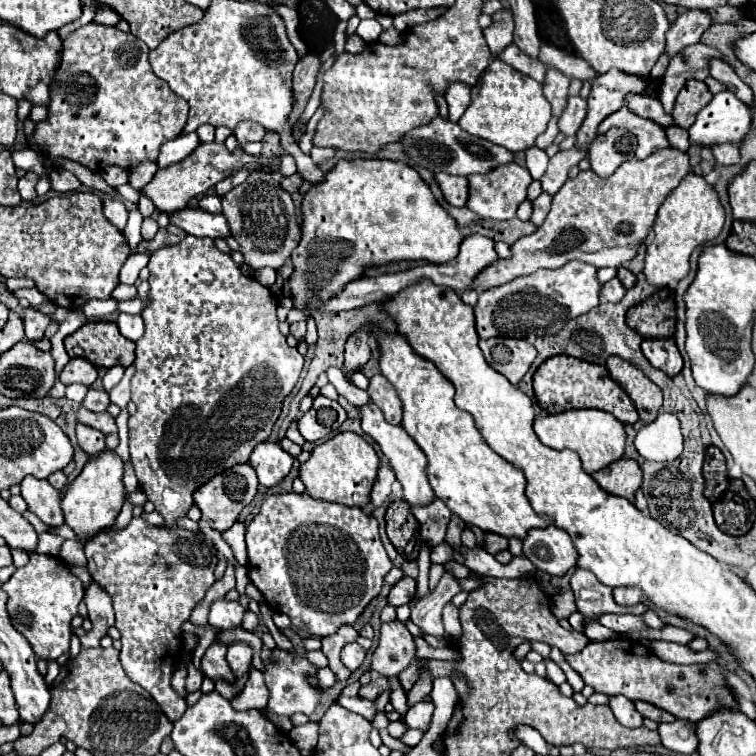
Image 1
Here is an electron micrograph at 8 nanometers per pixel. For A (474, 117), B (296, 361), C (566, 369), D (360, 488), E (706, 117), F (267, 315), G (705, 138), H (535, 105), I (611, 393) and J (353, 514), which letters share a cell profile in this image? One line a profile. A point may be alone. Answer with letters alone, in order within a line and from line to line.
A H
B F
C I
D
E G
J

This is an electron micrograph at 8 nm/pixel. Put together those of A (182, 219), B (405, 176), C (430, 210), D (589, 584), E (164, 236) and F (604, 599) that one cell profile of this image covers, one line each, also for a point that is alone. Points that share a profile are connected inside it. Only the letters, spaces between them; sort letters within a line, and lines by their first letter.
A
B C
D F
E

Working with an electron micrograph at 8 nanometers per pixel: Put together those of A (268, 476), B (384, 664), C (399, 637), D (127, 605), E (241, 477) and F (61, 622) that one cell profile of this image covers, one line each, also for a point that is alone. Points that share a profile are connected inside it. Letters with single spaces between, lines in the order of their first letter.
A
B C
D
E
F

